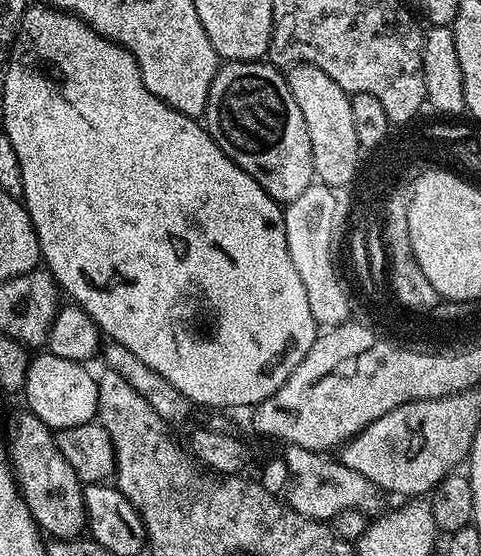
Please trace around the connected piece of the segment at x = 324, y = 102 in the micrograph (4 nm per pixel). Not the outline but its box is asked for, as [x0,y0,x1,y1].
[286,64,352,187]

